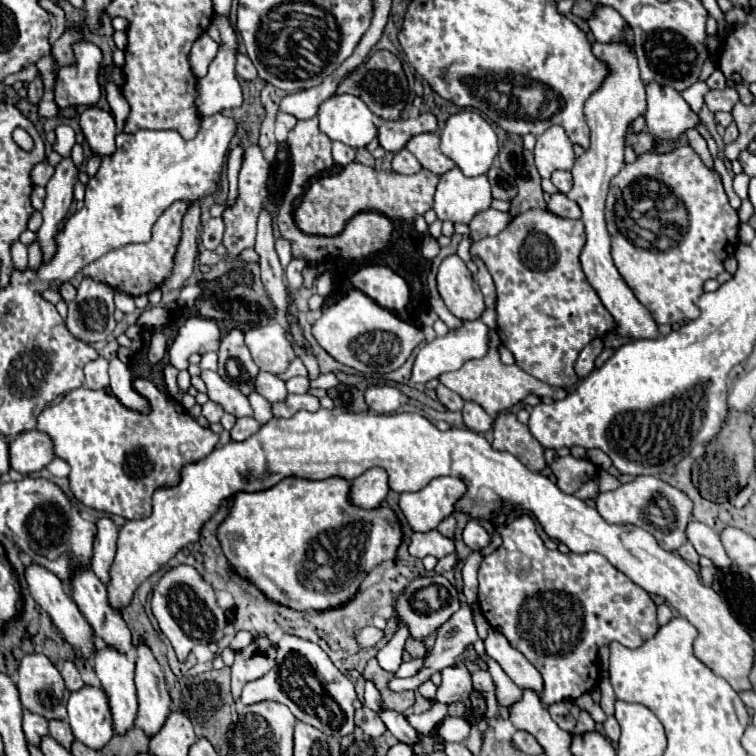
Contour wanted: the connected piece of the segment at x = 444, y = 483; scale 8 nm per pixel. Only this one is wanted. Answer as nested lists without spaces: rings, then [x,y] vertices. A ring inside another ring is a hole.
[[[458,477],[432,479],[424,489],[400,495],[400,509],[414,531],[428,533],[442,519],[452,515],[456,503],[466,493],[466,483]]]

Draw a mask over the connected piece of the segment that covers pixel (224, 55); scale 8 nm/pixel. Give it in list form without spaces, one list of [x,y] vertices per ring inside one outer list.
[[[216,15],[212,19],[212,23],[216,25],[216,29],[220,33],[222,43],[220,43],[216,59],[208,67],[208,75],[198,81],[198,99],[196,99],[196,105],[198,105],[198,113],[200,115],[214,115],[214,113],[220,113],[224,109],[236,109],[244,101],[242,99],[240,83],[238,83],[238,79],[234,75],[234,65],[236,65],[236,55],[238,55],[238,33],[232,27],[228,15]]]

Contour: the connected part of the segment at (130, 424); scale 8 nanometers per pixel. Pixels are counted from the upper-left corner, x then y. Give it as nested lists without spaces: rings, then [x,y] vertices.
[[[134,379],[134,389],[148,401],[150,413],[140,413],[140,411],[132,411],[132,409],[124,407],[114,395],[110,395],[110,393],[104,391],[104,389],[96,389],[96,391],[94,391],[94,389],[78,387],[78,389],[72,389],[60,403],[56,403],[56,405],[52,405],[52,407],[46,407],[46,409],[38,415],[38,425],[36,425],[36,429],[42,431],[42,433],[46,433],[46,435],[52,439],[52,443],[54,443],[54,455],[60,457],[60,459],[64,459],[64,461],[70,465],[70,475],[68,475],[68,479],[70,479],[70,491],[74,493],[74,497],[76,497],[78,501],[82,501],[84,505],[94,507],[94,509],[98,509],[98,511],[104,511],[104,513],[108,513],[108,515],[120,515],[120,517],[124,517],[124,519],[146,519],[146,517],[150,517],[150,513],[152,513],[152,495],[154,495],[154,491],[156,491],[158,487],[164,487],[164,485],[176,485],[176,483],[180,481],[180,469],[182,469],[182,465],[206,457],[206,455],[216,447],[220,435],[218,435],[218,433],[212,433],[212,431],[206,429],[206,427],[202,427],[196,419],[192,419],[192,417],[186,413],[186,409],[184,409],[174,397],[170,397],[168,393],[158,391],[150,381],[146,381],[146,379]]]

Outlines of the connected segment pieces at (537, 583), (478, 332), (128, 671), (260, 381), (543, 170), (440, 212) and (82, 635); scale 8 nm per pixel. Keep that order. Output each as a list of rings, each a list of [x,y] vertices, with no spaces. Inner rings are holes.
[[[502,501],[502,507],[492,515],[494,527],[502,537],[502,545],[498,547],[498,551],[486,555],[478,569],[478,605],[486,621],[494,629],[498,629],[510,641],[510,645],[516,647],[540,671],[544,679],[540,699],[544,701],[544,705],[552,705],[562,699],[572,701],[598,685],[598,649],[602,645],[618,641],[624,647],[636,649],[656,633],[656,605],[644,589],[632,583],[600,553],[564,555],[560,551],[546,549],[530,515],[518,513],[512,521],[508,521],[510,515],[514,515],[516,511],[518,509],[512,503]],[[542,593],[556,593],[562,597],[546,597],[546,601],[528,601]]]
[[[476,319],[476,321],[464,321],[464,325],[462,325],[460,329],[448,331],[446,337],[436,337],[434,341],[426,343],[426,345],[416,353],[410,381],[412,381],[412,383],[426,383],[426,381],[434,379],[434,377],[438,377],[440,373],[448,373],[448,371],[460,369],[464,361],[484,357],[486,351],[488,351],[488,337],[490,337],[488,333],[490,333],[488,325],[484,325],[480,319]]]
[[[104,647],[94,653],[94,671],[108,693],[114,731],[124,733],[134,725],[138,711],[136,687],[134,687],[134,663],[126,653],[114,647]]]
[[[266,371],[258,373],[254,385],[256,385],[256,391],[262,397],[266,397],[268,401],[284,401],[284,397],[288,395],[284,381],[278,375],[272,375],[272,373],[266,373]]]
[[[552,125],[548,131],[544,131],[534,147],[536,167],[542,179],[550,179],[552,171],[566,169],[570,171],[574,165],[574,147],[568,139],[566,131],[560,125]]]
[[[458,167],[450,169],[448,173],[444,173],[440,177],[440,183],[436,187],[436,197],[434,197],[434,211],[438,215],[438,219],[448,219],[452,223],[460,221],[460,223],[470,223],[470,219],[482,211],[488,209],[492,203],[492,195],[490,195],[490,183],[486,175],[478,175],[478,177],[466,177]]]
[[[30,563],[30,565],[26,567],[26,581],[28,581],[28,589],[30,589],[32,597],[34,597],[36,603],[50,615],[52,623],[66,635],[66,641],[68,641],[72,647],[78,647],[80,653],[82,653],[82,657],[92,657],[92,653],[94,653],[94,647],[92,647],[92,643],[90,643],[92,629],[90,629],[90,625],[86,623],[86,619],[82,617],[78,605],[76,605],[76,603],[72,601],[72,597],[68,595],[64,583],[62,583],[52,571],[44,569],[44,567],[38,565],[38,563]]]

